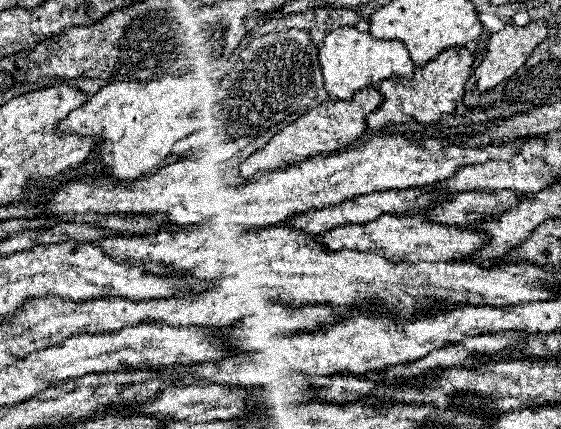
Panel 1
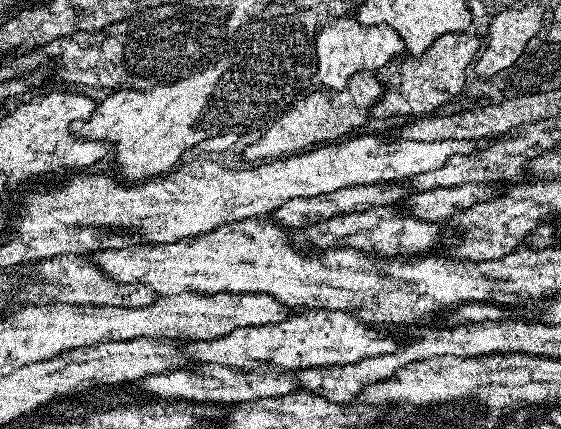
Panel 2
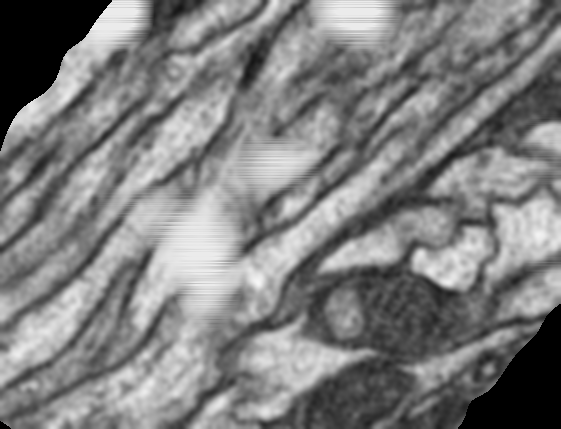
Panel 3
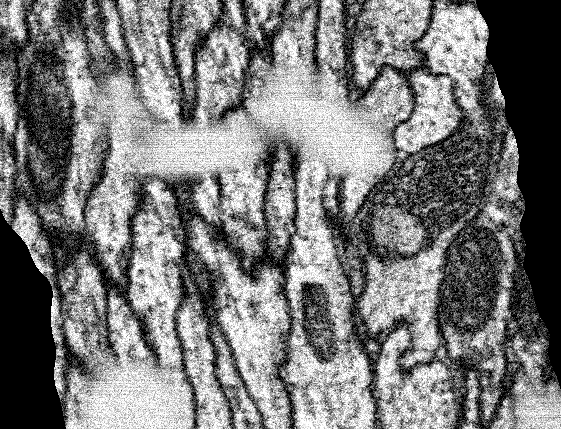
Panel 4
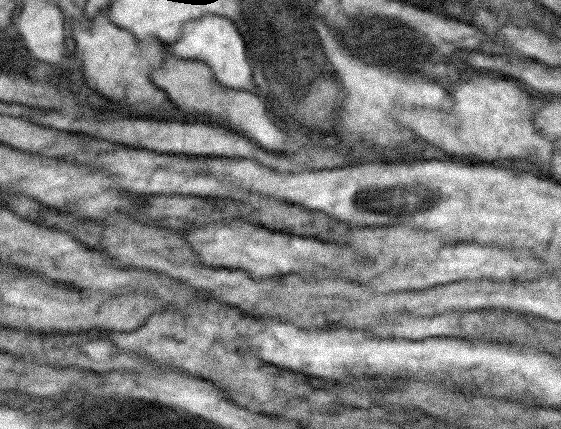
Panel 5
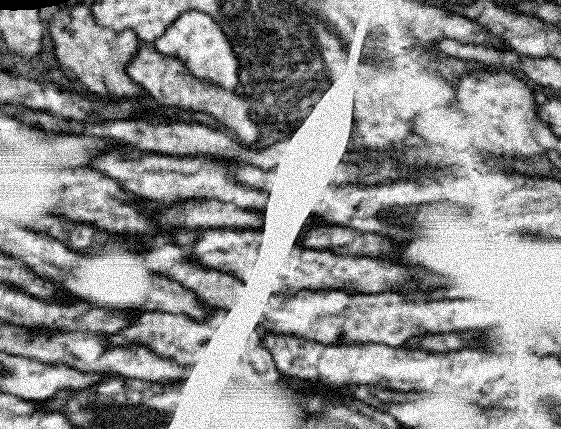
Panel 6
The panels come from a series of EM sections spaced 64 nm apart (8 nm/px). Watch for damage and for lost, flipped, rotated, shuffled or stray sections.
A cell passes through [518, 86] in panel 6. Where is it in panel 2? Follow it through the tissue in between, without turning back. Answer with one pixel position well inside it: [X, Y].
[34, 141]

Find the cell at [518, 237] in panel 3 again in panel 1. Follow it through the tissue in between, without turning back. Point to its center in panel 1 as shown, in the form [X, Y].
[428, 18]

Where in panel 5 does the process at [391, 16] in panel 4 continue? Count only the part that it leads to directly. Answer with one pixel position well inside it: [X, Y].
[121, 69]

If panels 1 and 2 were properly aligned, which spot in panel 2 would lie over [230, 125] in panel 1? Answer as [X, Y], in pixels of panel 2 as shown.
[229, 114]

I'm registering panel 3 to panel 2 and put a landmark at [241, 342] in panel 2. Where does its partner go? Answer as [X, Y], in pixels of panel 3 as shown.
[156, 168]

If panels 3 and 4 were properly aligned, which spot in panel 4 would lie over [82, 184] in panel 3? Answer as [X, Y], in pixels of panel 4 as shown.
[128, 346]

